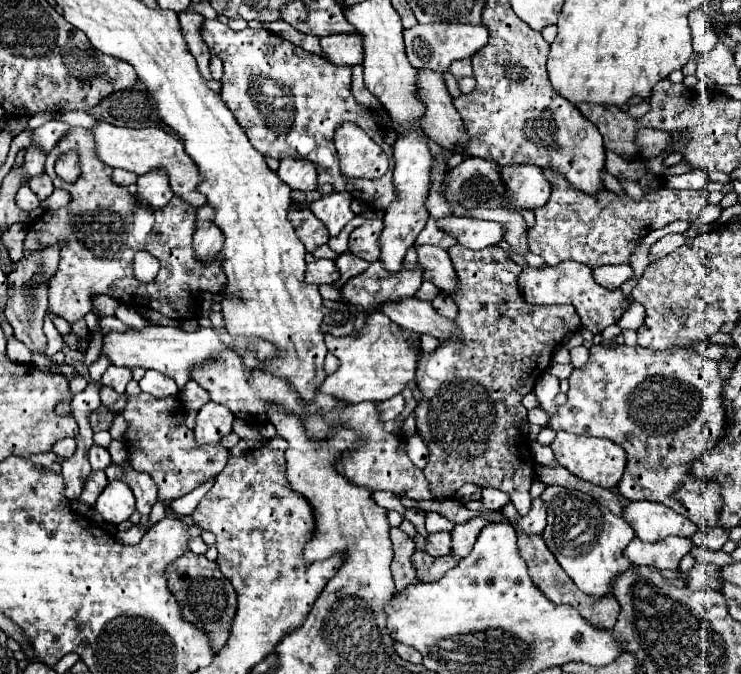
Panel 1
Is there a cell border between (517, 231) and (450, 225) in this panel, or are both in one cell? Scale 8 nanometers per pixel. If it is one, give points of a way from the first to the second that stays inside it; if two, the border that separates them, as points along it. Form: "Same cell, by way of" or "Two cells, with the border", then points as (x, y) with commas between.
Two cells, with the border (454, 215), (460, 217), (473, 217), (478, 218), (479, 220), (500, 222), (502, 225), (504, 225), (503, 240)

